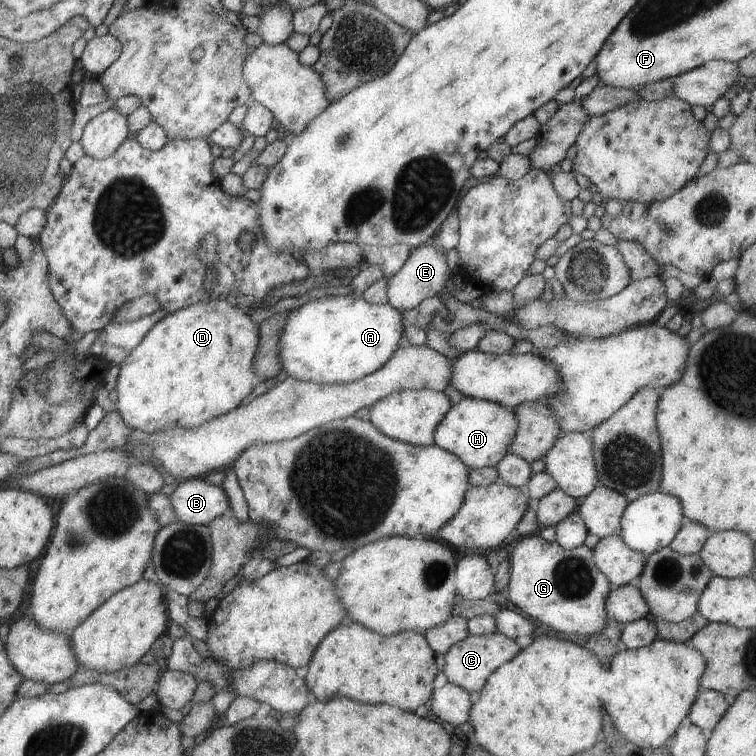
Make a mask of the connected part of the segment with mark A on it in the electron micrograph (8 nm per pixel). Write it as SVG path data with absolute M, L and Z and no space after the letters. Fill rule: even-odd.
M360 295L314 299L287 312L277 347L287 374L299 381L349 383L382 368L405 330L402 312L389 302L375 305Z

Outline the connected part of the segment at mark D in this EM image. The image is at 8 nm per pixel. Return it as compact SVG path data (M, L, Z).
M211 300L203 303L194 303L193 305L166 315L163 320L160 320L148 334L144 336L140 344L127 354L126 359L120 365L116 386L118 400L116 400L115 403L116 411L120 414L124 423L131 430L140 430L144 433L158 433L175 426L191 429L199 427L203 422L226 414L229 410L242 404L242 400L258 385L255 371L253 372L253 358L259 343L259 328L257 325L245 311L245 308L235 307L227 300Z

